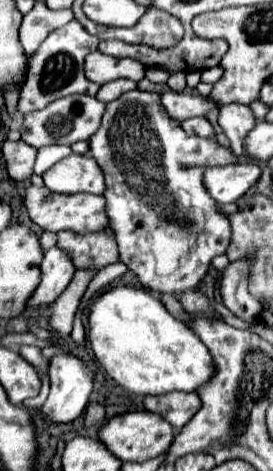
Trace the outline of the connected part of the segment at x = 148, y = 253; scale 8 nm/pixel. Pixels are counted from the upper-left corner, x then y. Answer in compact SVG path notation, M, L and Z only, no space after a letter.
M128 91L118 99L106 103L106 113L102 125L94 137L88 139L90 155L100 163L106 175L106 213L110 217L110 227L114 229L120 261L140 279L140 283L158 293L174 295L182 309L192 315L206 315L208 319L222 319L220 313L210 305L208 297L202 293L200 285L208 275L214 257L224 255L230 243L230 221L220 209L204 185L202 173L206 167L238 163L238 157L222 147L214 137L192 139L188 137L178 121L172 121L162 109L160 95L152 91Z

